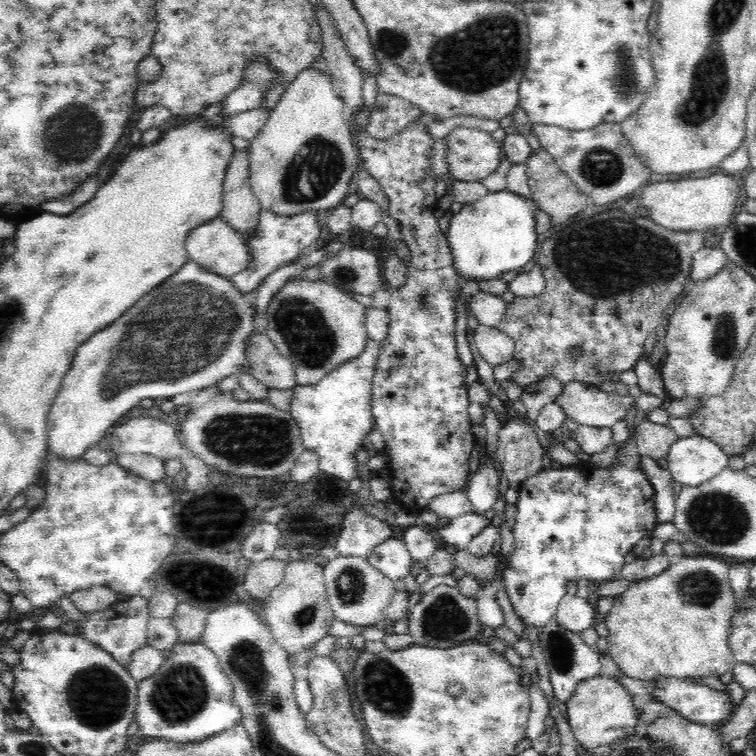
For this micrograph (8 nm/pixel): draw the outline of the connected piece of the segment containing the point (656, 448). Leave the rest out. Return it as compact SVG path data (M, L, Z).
M642 421L635 426L635 440L641 456L654 460L667 458L674 442L679 440L670 425L657 424L652 421Z

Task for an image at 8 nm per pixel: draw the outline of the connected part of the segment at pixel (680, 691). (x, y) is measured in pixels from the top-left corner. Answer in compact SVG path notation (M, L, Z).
M652 678L652 699L662 701L681 717L703 725L727 722L732 716L733 704L724 691L694 683L688 678Z

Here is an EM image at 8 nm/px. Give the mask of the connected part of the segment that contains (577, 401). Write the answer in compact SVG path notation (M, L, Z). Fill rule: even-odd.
M575 381L568 384L555 401L566 418L578 425L611 428L625 417L635 400L630 395L604 392L598 385Z

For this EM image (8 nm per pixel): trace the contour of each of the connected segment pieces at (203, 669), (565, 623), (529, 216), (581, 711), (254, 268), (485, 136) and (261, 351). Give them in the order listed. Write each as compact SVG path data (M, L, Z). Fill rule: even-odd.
M181 642L166 653L164 664L160 666L160 670L154 676L138 682L134 718L139 725L138 735L174 742L202 742L210 735L233 729L240 721L240 707L234 701L232 681L222 670L216 654L202 642Z
M566 595L558 604L557 613L554 616L558 624L566 630L580 633L586 628L590 628L598 618L594 608L587 599L582 599L577 595Z
M507 188L489 192L484 198L463 205L450 219L450 228L444 234L454 255L454 269L467 280L498 279L509 270L521 271L534 258L538 246L536 210L533 199L522 197Z
M605 675L588 678L576 686L576 692L566 702L566 718L576 736L578 744L585 749L598 748L600 745L614 744L617 740L634 734L634 728L638 724L637 705L626 686L618 679Z
M261 208L255 233L246 240L247 247L252 255L251 263L248 268L232 276L230 281L234 282L234 285L245 296L251 297L266 276L270 276L272 272L276 272L281 266L296 261L304 248L308 248L308 246L314 248L314 243L318 240L320 232L322 232L322 229L320 229L317 211L311 210L293 215L278 215Z
M456 127L444 139L448 141L449 173L456 180L484 180L498 170L498 164L504 158L501 143L487 131Z
M263 330L249 337L246 354L251 362L251 376L269 389L288 390L297 385L292 362L282 357Z

